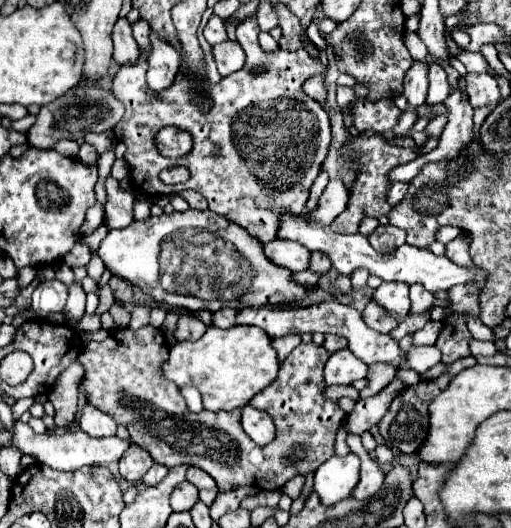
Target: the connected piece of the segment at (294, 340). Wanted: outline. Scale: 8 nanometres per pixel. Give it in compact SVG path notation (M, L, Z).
M288 335L288 337L280 337L280 339L272 339L272 347L276 349L280 363L290 355L290 351L296 345L300 345L300 335Z

